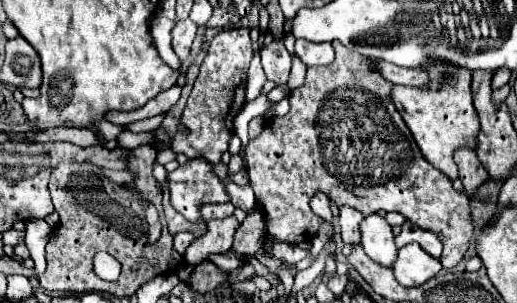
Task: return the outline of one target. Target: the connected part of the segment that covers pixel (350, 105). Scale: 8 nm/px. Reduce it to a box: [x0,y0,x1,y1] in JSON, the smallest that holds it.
[245,42,473,268]

